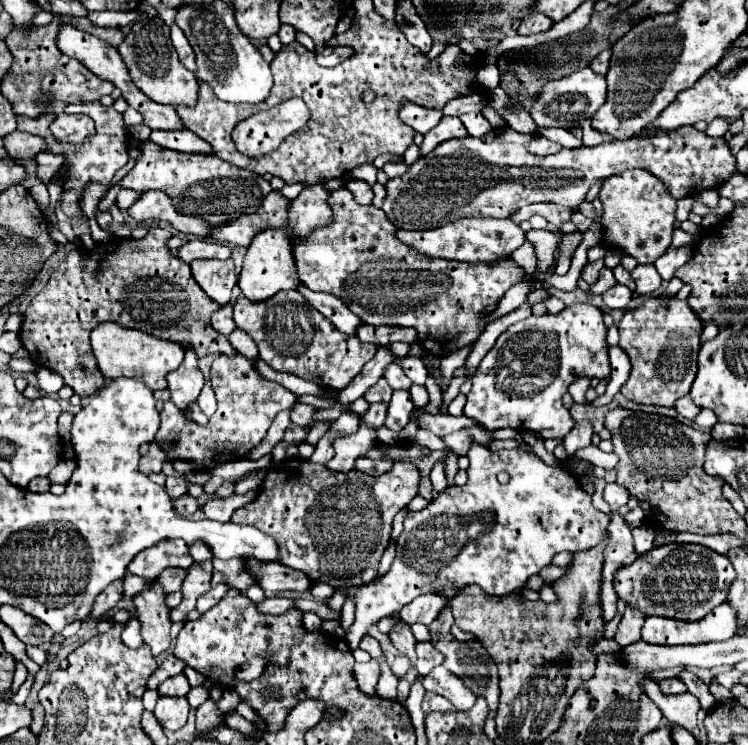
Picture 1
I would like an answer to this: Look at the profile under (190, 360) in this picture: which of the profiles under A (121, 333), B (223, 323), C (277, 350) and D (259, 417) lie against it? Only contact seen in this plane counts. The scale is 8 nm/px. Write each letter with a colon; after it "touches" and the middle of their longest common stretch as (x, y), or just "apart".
A: touches (176, 368)
B: apart
C: apart
D: touches (177, 405)

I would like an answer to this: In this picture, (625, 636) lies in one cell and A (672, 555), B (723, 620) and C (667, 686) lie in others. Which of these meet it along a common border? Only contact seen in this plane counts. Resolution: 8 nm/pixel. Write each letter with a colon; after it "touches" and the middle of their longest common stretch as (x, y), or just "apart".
A: touches (636, 609)
B: touches (641, 627)
C: apart

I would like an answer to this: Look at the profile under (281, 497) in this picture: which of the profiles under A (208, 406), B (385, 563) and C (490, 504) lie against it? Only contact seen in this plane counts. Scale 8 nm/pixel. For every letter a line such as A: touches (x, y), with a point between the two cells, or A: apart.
A: apart
B: touches (380, 559)
C: touches (361, 583)

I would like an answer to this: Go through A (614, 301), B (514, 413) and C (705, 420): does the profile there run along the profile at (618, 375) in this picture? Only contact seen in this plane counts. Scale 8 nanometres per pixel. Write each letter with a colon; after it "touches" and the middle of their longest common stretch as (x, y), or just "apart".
A: apart
B: touches (609, 361)
C: apart

